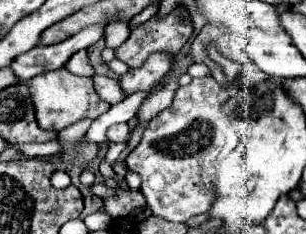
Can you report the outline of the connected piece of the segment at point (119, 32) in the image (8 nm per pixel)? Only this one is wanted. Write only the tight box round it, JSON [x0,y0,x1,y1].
[105,22,129,48]

